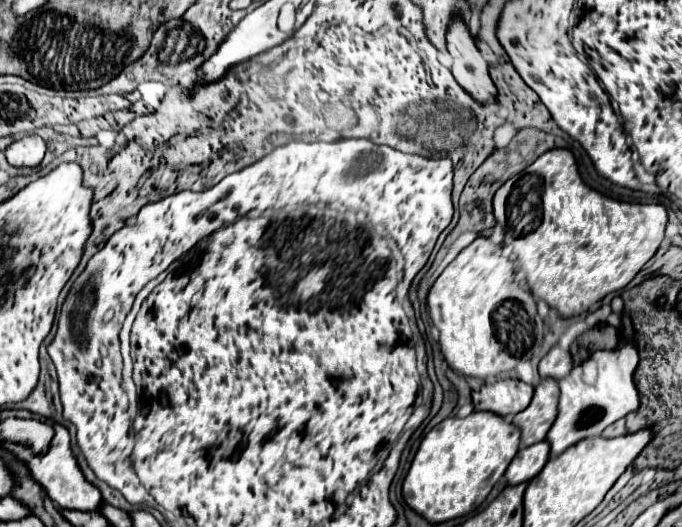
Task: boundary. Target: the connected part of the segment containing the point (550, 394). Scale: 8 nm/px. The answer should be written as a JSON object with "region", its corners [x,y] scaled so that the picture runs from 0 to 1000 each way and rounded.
{"region":[[[793,721],[784,736],[779,767],[752,789],[752,805],[764,812],[764,846],[779,846],[799,835],[808,801],[814,801],[814,778],[820,774],[820,725]]]}

